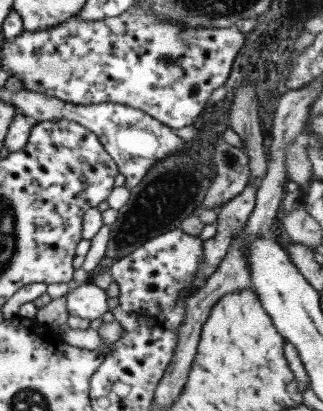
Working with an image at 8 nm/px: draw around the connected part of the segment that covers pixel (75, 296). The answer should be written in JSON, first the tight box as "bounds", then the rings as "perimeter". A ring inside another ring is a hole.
{"bounds":[65,282,107,320],"perimeter":[[[83,282],[65,294],[65,310],[71,316],[95,320],[107,311],[107,295],[93,283]]]}

